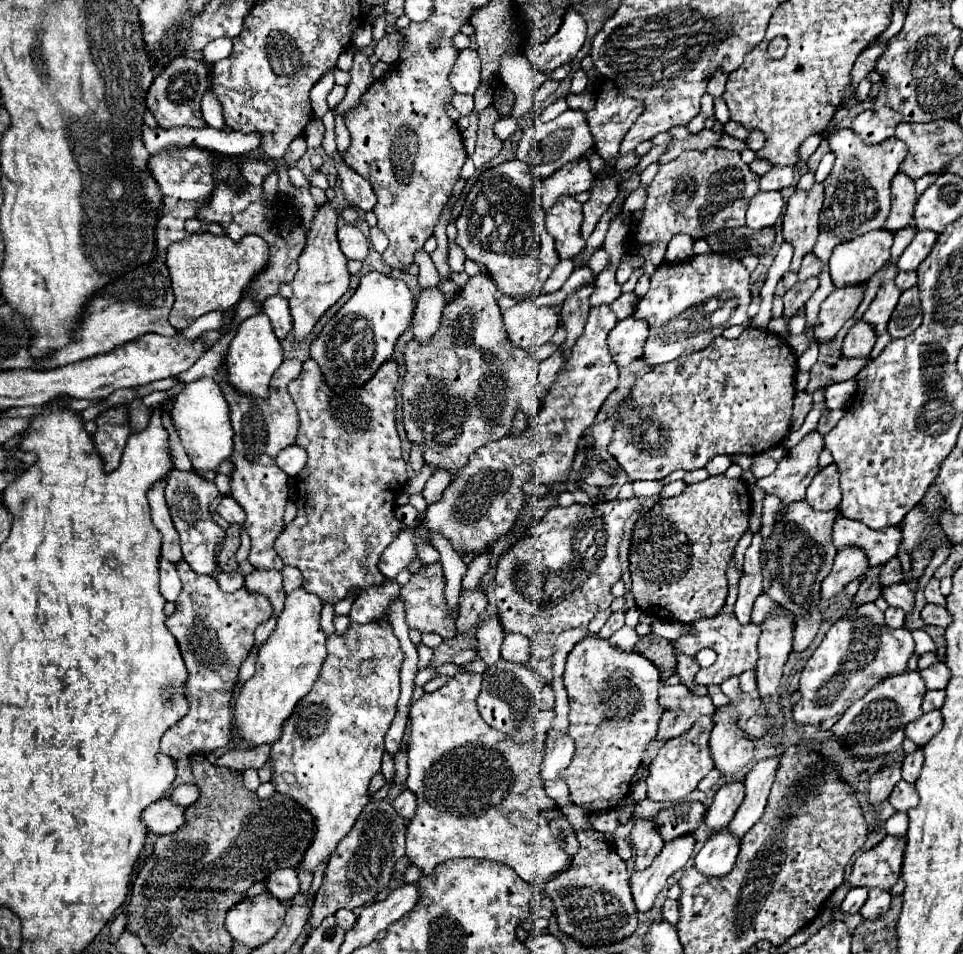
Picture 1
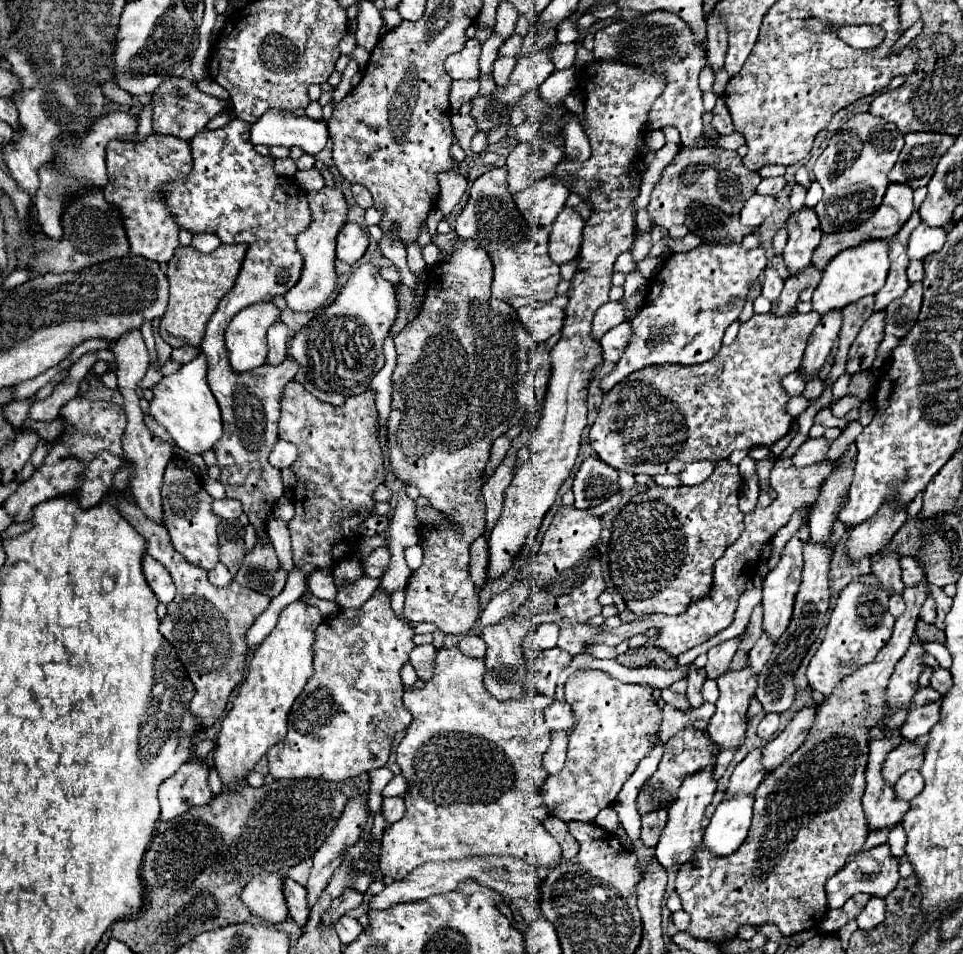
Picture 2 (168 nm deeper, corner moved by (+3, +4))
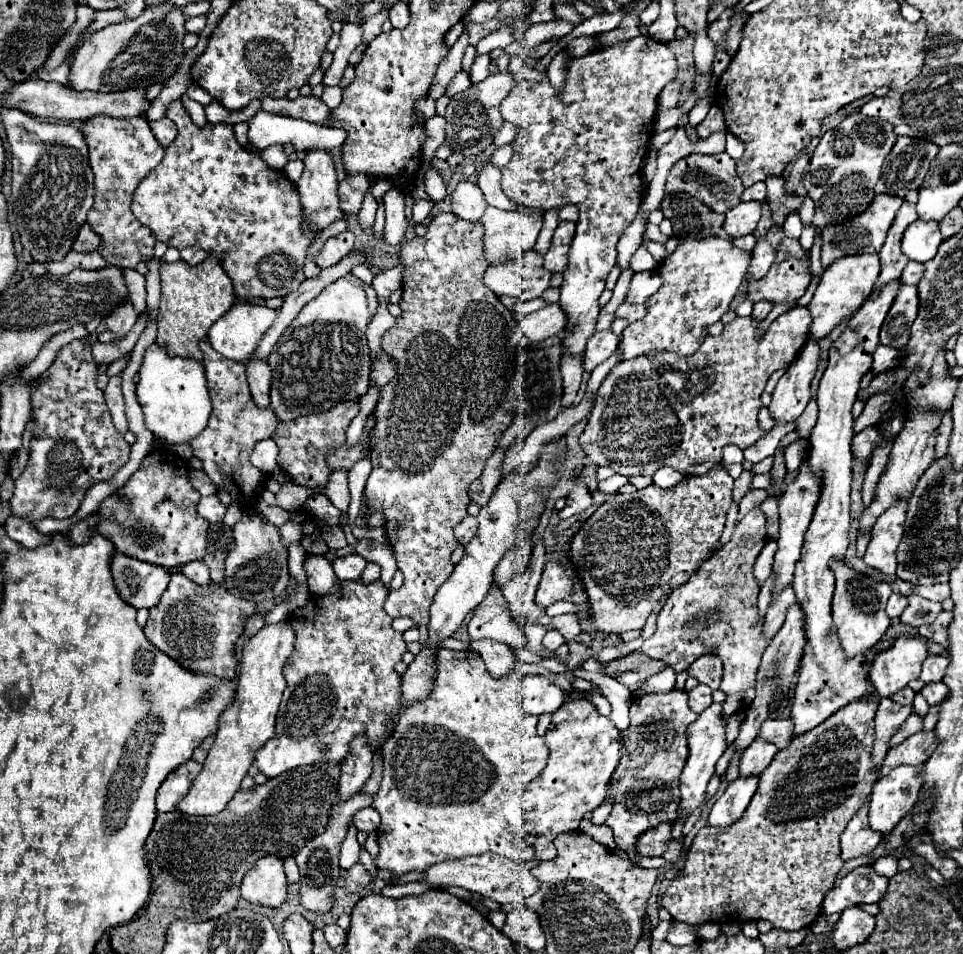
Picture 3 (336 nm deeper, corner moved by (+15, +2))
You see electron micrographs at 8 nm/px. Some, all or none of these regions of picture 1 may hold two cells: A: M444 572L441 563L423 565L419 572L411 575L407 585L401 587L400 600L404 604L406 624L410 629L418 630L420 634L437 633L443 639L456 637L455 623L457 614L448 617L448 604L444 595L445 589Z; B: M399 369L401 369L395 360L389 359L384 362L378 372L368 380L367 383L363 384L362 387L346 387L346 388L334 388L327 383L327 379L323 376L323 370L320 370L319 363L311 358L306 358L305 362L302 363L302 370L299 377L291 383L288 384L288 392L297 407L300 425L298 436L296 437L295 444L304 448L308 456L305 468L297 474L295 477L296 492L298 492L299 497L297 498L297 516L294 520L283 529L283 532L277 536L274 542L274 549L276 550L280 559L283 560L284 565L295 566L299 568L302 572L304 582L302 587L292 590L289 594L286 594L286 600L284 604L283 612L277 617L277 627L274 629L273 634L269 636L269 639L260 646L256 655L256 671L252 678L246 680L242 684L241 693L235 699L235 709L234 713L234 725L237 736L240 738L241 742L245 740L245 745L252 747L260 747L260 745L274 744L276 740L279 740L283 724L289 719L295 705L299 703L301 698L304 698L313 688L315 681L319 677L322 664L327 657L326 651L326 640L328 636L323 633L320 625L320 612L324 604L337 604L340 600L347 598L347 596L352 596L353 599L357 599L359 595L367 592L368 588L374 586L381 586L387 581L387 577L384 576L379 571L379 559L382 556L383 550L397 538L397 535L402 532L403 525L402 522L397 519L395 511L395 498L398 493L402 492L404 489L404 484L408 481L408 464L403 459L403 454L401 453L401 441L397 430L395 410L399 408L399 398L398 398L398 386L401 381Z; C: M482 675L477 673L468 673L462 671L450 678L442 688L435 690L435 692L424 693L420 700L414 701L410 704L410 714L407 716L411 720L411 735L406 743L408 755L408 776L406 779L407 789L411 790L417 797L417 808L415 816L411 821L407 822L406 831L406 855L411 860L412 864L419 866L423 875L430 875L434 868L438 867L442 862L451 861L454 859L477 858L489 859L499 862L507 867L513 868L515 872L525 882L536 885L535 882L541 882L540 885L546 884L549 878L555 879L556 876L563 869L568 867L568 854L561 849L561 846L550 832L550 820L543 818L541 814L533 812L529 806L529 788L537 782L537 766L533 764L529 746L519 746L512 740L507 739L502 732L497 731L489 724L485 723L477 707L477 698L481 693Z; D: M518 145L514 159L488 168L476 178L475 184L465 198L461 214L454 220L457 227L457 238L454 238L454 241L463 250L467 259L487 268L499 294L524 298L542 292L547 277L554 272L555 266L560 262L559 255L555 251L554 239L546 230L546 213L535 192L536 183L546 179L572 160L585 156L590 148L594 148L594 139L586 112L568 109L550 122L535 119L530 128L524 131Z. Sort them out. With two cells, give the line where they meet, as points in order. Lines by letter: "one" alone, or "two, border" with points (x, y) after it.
A: one
B: two, border (301, 587), (313, 592), (323, 604)
C: one
D: two, border (515, 157), (525, 162), (538, 180)

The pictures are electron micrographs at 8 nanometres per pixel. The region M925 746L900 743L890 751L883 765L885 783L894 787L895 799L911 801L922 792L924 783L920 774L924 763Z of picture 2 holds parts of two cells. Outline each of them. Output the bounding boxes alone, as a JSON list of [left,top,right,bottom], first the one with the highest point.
[[882,742,925,785],[893,770,924,801]]

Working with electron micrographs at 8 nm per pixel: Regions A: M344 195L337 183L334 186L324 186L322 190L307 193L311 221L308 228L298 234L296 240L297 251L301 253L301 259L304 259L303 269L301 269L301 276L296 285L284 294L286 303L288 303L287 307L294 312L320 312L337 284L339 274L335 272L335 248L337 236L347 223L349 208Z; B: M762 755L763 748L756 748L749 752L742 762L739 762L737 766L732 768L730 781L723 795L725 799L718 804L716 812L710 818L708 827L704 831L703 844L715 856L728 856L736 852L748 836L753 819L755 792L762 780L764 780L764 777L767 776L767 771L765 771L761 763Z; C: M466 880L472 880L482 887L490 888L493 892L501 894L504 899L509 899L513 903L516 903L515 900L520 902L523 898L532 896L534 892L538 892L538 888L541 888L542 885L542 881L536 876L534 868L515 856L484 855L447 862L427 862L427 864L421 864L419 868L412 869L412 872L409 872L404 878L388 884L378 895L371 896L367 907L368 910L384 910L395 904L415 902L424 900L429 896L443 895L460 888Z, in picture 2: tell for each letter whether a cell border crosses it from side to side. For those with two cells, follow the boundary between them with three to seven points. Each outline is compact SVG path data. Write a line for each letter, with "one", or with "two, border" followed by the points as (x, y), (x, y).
A: one
B: two, border (754, 793), (732, 795), (725, 798)
C: one

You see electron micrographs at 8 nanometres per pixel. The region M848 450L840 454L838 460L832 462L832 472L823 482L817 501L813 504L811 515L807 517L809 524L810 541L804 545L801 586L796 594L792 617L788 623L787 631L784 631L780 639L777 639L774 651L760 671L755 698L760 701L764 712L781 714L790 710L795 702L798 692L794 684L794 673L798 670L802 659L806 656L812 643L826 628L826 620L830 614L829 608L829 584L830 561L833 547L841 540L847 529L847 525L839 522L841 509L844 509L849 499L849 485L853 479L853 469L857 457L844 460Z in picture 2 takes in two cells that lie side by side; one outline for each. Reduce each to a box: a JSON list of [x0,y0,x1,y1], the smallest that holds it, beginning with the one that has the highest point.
[[807,450,857,544],[755,521,847,714]]

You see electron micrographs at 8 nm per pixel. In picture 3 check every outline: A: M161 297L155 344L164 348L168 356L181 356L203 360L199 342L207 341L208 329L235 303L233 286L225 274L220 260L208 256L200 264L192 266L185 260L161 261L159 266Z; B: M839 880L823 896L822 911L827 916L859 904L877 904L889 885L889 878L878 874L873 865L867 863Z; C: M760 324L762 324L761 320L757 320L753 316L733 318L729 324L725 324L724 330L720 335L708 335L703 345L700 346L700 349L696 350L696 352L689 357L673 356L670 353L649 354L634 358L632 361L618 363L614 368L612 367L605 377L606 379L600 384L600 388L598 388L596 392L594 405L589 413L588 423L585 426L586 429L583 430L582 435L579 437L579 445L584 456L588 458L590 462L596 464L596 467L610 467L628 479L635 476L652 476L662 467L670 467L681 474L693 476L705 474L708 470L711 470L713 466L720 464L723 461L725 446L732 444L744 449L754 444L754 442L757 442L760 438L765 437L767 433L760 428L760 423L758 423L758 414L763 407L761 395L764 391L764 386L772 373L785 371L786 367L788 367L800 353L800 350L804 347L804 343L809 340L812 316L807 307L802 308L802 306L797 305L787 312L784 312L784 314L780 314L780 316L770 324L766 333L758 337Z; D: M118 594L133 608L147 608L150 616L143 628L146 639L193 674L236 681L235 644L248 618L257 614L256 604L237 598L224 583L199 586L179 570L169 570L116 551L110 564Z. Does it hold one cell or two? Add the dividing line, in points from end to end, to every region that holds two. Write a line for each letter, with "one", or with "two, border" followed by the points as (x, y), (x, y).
A: one
B: one
C: one
D: two, border (170, 570), (168, 572), (167, 585), (163, 589), (158, 601), (149, 609)

